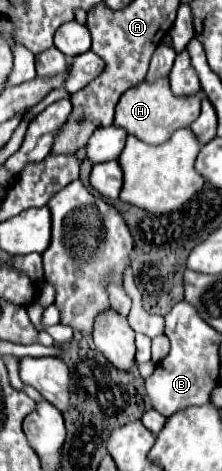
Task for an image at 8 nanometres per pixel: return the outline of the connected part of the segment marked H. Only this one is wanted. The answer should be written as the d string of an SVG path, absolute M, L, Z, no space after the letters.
M161 76L153 82L143 80L137 88L127 90L115 110L115 124L125 128L129 134L139 136L139 140L147 144L163 144L171 138L171 134L183 126L189 126L201 112L201 100L205 92L199 90L191 96L175 96L169 86L169 76Z

